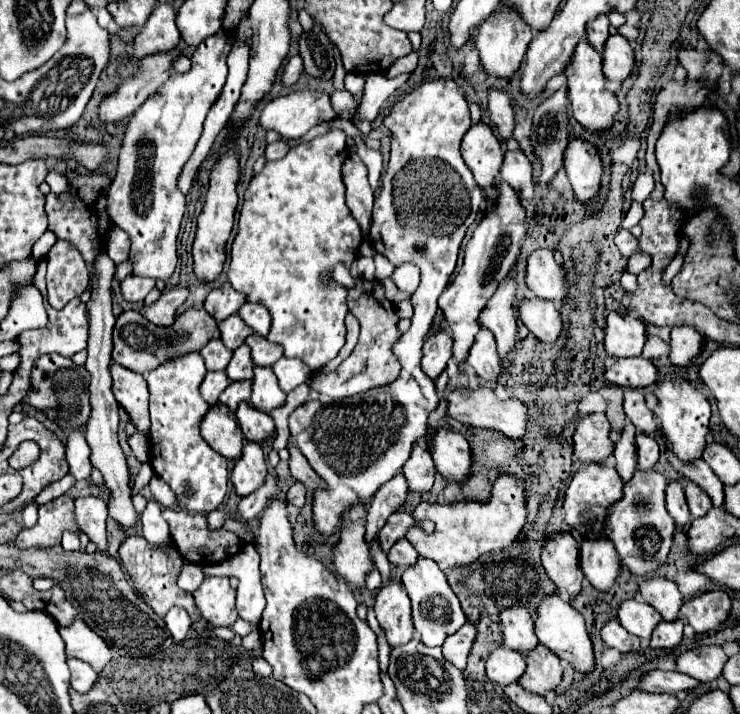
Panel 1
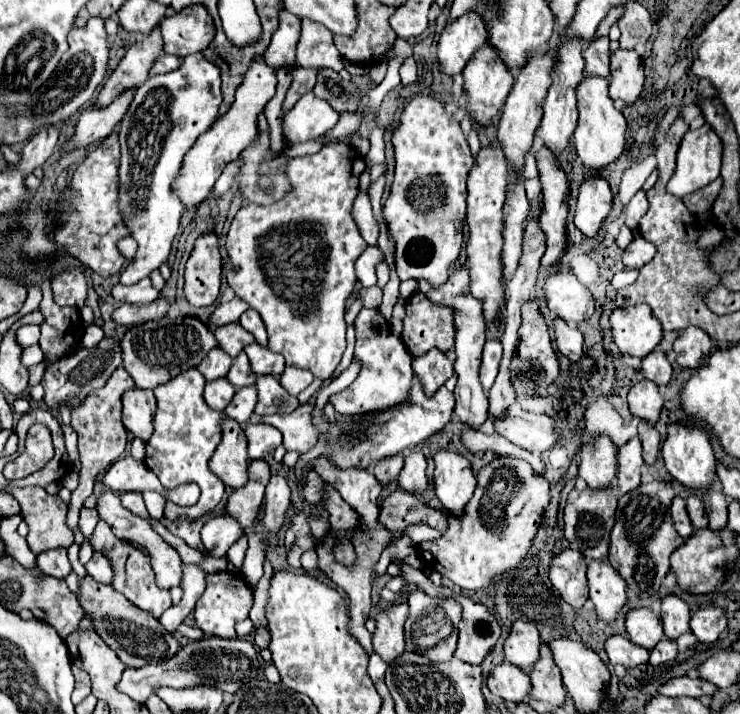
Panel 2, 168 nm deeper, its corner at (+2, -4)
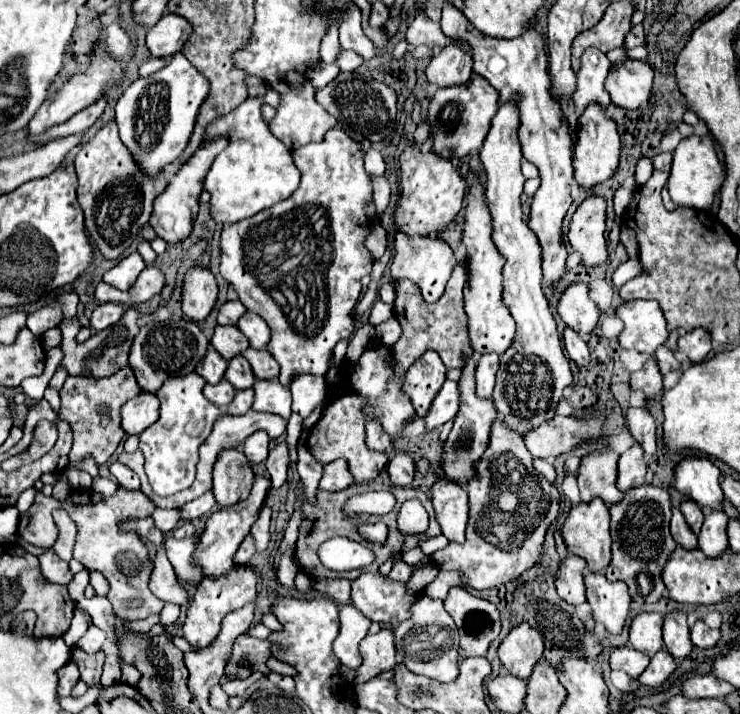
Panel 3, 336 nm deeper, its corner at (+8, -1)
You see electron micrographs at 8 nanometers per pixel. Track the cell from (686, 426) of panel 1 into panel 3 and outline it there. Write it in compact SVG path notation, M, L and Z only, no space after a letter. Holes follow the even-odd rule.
M686 457L676 467L676 489L708 511L718 511L724 505L720 487L720 469L710 459Z

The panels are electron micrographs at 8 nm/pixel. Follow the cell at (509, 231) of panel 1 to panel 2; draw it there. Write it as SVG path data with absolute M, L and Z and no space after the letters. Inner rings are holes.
M467 269L451 271L448 284L444 284L444 288L436 288L436 292L432 292L432 286L424 284L424 280L418 280L418 284L420 284L420 292L424 292L426 298L432 304L450 306L452 312L454 312L454 326L456 326L454 372L458 376L458 382L456 382L456 388L454 388L456 414L458 414L460 422L468 424L470 428L478 428L488 416L488 398L486 398L486 394L482 390L482 384L478 380L480 354L482 354L482 346L484 346L484 340L486 340L486 324L484 324L484 316L482 316L482 300L470 296L470 276Z

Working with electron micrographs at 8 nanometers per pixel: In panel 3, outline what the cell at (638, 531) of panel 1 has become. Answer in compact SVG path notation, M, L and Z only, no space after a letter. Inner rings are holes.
M654 485L630 489L618 505L610 507L612 561L606 569L606 577L608 581L624 581L630 587L630 597L638 603L656 603L666 589L662 569L676 549L676 541L670 535L670 509L670 495Z

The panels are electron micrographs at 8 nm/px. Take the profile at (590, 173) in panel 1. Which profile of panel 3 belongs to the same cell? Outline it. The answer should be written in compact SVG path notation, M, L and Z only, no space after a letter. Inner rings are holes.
M588 197L572 215L570 245L582 255L584 267L596 267L608 261L606 251L606 203L602 197Z

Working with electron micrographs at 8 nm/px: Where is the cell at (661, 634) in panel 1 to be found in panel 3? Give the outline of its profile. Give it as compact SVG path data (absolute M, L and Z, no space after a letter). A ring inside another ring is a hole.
M662 649L662 651L658 651L658 653L652 657L648 669L638 677L638 681L640 681L642 685L646 685L646 687L654 687L654 689L656 689L656 687L662 687L664 681L666 681L674 671L676 671L674 657L670 657L670 653L666 653L666 651Z

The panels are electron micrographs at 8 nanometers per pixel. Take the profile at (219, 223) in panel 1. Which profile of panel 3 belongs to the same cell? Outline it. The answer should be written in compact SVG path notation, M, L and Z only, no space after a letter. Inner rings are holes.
M194 267L186 273L182 289L182 309L192 321L204 321L214 309L218 285L210 269Z

